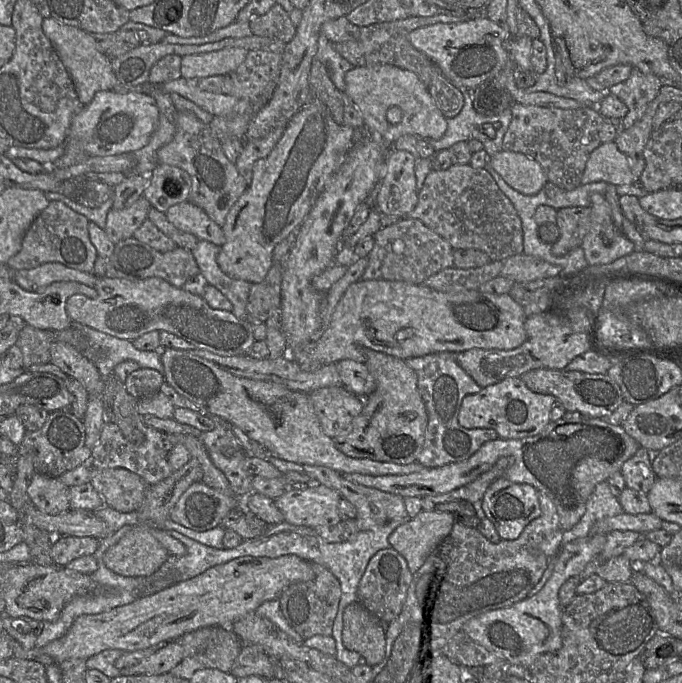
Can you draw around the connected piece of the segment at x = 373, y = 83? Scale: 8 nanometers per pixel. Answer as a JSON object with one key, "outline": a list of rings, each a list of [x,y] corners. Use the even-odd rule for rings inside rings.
{"outline":[[[389,64],[353,67],[345,74],[344,93],[352,100],[371,135],[390,144],[405,134],[436,140],[447,130],[447,119],[428,88],[413,72]]]}

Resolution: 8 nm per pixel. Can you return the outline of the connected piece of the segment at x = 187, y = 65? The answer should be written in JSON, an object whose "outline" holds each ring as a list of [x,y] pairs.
{"outline":[[[235,47],[183,56],[181,77],[203,78],[230,73],[238,68],[247,54],[248,50]]]}

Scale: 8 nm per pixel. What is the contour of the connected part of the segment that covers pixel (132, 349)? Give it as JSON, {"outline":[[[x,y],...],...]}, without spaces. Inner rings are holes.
{"outline":[[[72,321],[71,327],[80,330],[90,340],[106,349],[106,358],[94,364],[103,380],[114,374],[125,383],[128,375],[139,367],[155,369],[164,375],[160,350],[139,350],[130,340],[120,339],[78,322]]]}

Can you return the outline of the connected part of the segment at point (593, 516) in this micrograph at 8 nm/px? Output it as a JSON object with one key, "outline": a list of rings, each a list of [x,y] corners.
{"outline":[[[606,481],[598,483],[586,502],[586,509],[580,520],[570,529],[563,531],[561,548],[578,538],[590,535],[591,528],[600,519],[622,514],[623,509]]]}

